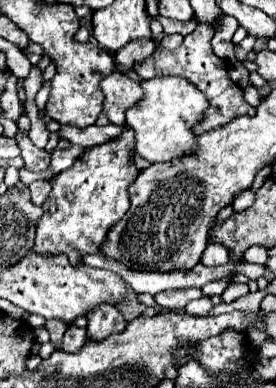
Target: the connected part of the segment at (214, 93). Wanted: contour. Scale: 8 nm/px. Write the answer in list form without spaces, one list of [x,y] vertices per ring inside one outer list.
[[[197,24],[195,32],[191,32],[189,36],[185,36],[183,44],[179,46],[179,50],[165,50],[165,48],[157,48],[149,58],[135,62],[133,70],[139,74],[139,78],[149,80],[149,78],[157,78],[157,76],[167,76],[167,74],[175,74],[175,76],[183,76],[187,78],[191,84],[195,84],[209,101],[209,109],[204,113],[203,120],[192,128],[193,133],[198,136],[225,126],[229,120],[237,118],[237,116],[253,116],[255,108],[249,106],[243,98],[243,88],[239,88],[237,84],[233,84],[229,80],[227,74],[227,62],[217,58],[211,50],[211,38],[213,38],[213,28],[209,28],[207,24]]]

